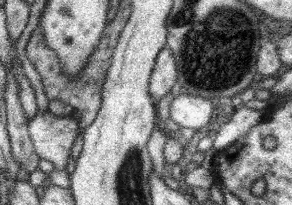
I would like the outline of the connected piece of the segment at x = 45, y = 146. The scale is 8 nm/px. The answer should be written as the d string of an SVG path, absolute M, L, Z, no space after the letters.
M38 108L27 123L35 152L39 159L51 161L54 169L66 169L72 145L79 135L78 121L71 114L56 115Z

